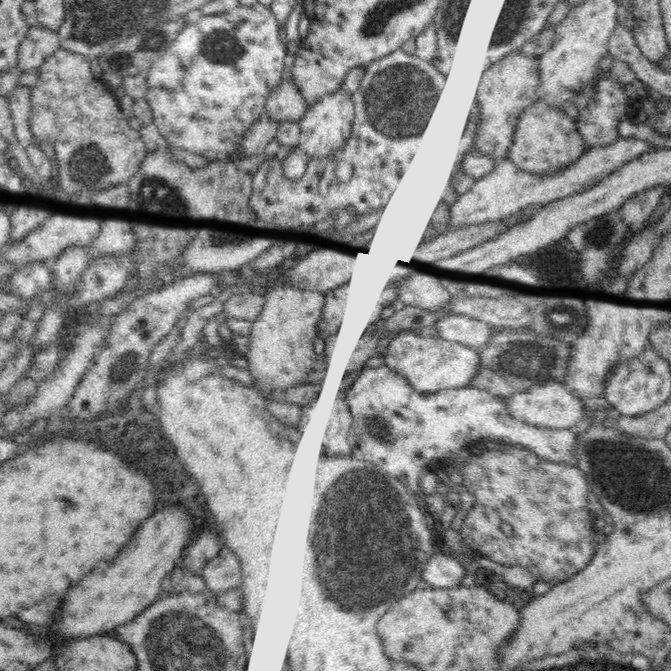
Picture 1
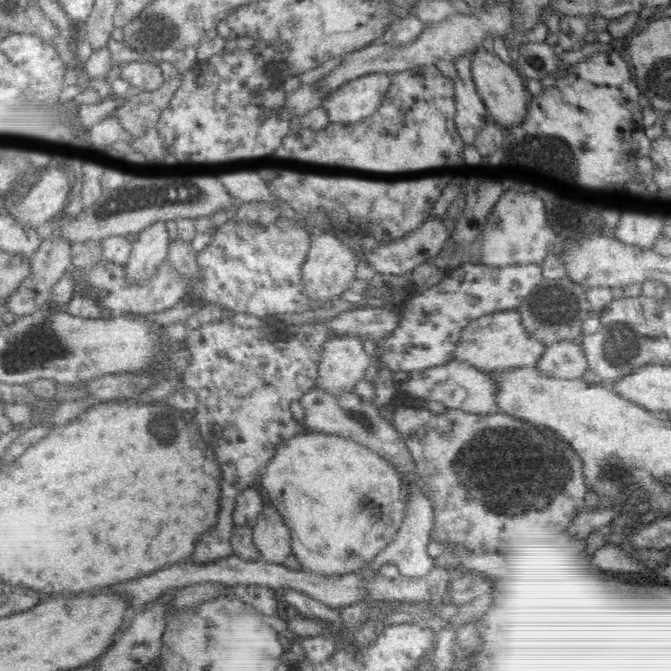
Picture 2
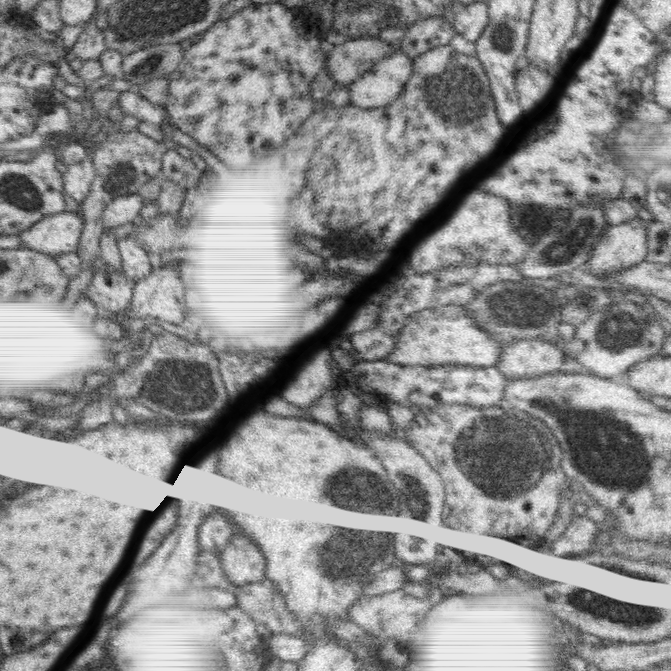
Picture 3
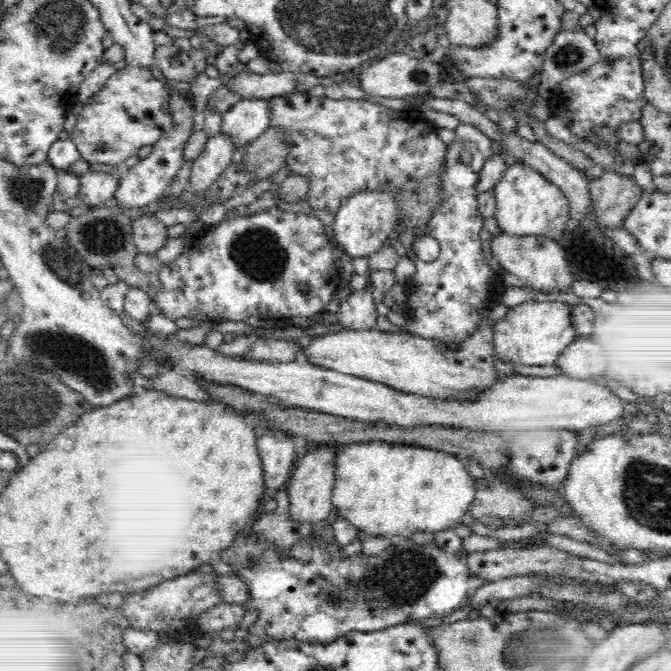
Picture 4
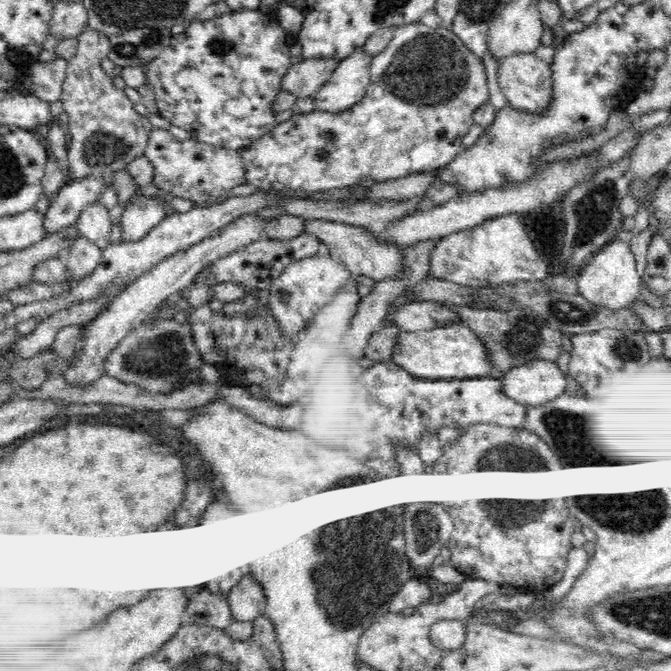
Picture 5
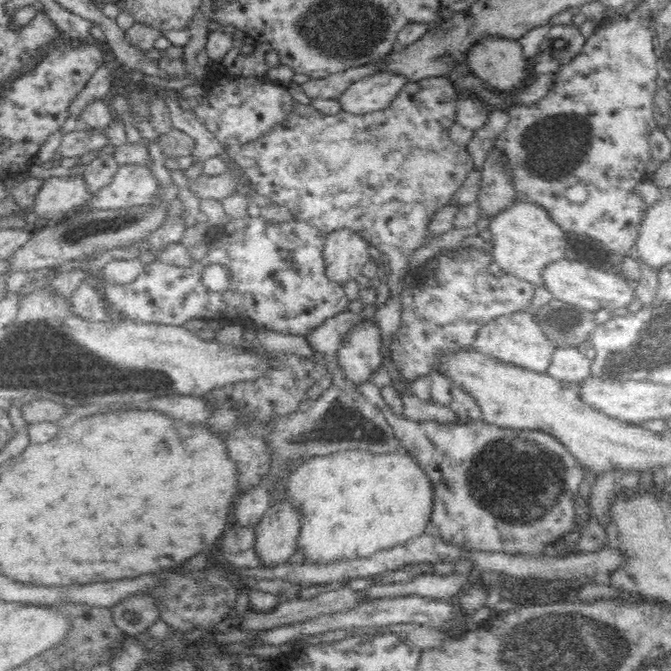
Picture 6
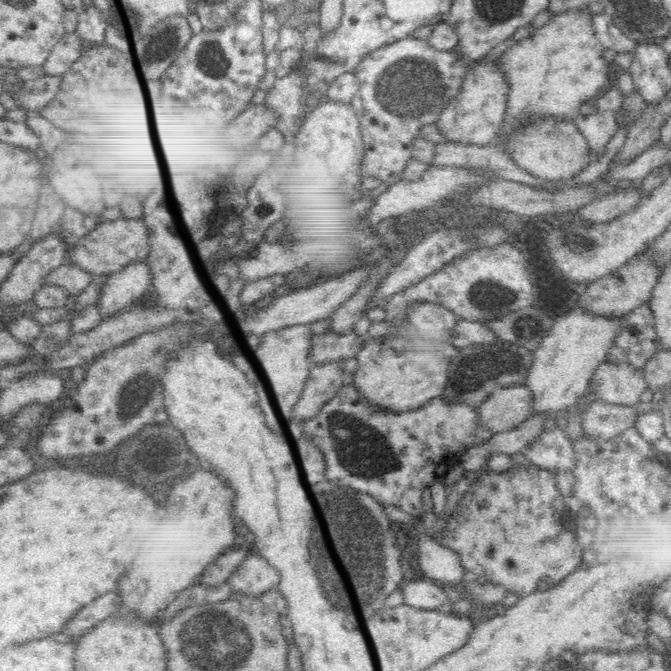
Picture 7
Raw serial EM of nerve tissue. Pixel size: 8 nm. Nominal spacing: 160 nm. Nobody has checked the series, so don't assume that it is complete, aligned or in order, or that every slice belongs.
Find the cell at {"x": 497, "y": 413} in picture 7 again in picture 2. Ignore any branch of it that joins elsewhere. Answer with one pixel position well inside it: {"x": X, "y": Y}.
{"x": 566, "y": 361}

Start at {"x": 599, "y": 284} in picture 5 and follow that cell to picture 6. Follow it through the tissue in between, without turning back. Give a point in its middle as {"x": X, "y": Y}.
{"x": 661, "y": 245}

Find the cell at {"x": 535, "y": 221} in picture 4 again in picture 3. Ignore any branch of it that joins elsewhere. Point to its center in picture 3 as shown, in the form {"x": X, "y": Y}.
{"x": 470, "y": 231}

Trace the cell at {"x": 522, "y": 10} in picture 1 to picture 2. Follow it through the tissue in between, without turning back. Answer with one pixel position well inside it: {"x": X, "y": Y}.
{"x": 470, "y": 110}

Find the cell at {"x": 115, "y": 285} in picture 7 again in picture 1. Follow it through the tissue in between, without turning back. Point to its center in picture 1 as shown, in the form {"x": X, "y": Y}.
{"x": 118, "y": 239}

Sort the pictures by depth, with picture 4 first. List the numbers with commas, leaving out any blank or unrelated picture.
4, 6, 2, 3, 5, 1, 7

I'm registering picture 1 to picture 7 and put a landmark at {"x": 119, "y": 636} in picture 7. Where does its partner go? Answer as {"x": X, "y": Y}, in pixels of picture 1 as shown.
{"x": 98, "y": 627}

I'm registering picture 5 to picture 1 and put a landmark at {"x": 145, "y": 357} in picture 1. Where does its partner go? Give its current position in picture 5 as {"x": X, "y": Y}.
{"x": 149, "y": 359}

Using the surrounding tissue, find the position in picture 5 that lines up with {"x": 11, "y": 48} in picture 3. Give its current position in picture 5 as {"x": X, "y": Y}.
{"x": 9, "y": 7}

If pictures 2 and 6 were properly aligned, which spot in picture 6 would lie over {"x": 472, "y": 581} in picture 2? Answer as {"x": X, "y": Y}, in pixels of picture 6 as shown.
{"x": 480, "y": 592}

